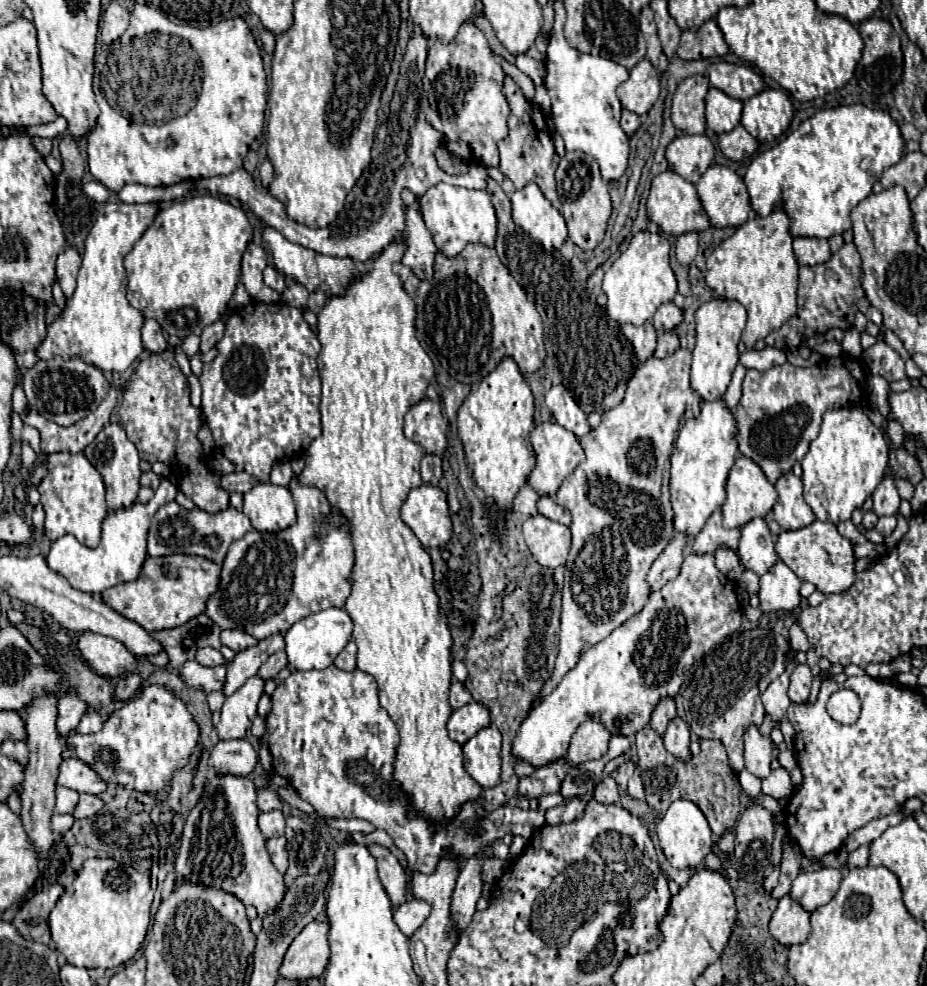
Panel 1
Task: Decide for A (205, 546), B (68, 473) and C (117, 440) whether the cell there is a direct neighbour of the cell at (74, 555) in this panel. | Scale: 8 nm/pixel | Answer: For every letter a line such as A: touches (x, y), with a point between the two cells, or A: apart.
A: touches (150, 523)
B: touches (79, 540)
C: touches (123, 506)

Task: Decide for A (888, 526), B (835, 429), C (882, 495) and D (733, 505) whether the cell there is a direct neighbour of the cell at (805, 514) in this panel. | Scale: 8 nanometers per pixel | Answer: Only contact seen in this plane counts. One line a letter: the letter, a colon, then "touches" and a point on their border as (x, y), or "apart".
A: apart
B: touches (804, 500)
C: apart
D: touches (776, 498)

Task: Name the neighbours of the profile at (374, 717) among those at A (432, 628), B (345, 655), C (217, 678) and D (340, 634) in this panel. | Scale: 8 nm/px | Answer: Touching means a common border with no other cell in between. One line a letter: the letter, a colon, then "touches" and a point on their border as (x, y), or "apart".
A: touches (396, 748)
B: touches (343, 670)
C: apart
D: touches (312, 669)

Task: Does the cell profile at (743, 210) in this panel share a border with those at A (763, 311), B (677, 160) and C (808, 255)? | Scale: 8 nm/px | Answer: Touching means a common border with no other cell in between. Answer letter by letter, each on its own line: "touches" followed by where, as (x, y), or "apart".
A: touches (744, 222)
B: touches (703, 174)
C: apart

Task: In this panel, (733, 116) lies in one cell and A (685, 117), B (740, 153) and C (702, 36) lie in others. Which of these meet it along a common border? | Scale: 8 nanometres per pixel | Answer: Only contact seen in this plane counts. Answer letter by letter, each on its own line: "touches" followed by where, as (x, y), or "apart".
A: touches (704, 109)
B: touches (729, 130)
C: apart

